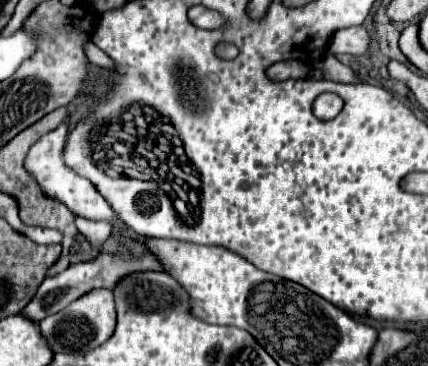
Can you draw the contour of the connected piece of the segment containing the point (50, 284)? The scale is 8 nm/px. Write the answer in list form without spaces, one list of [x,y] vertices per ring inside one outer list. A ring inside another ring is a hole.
[[[148,250],[142,256],[138,256],[138,258],[134,258],[134,256],[122,258],[122,256],[116,256],[116,254],[110,254],[110,252],[98,252],[98,256],[94,260],[70,264],[64,272],[60,272],[60,274],[56,274],[52,278],[46,278],[40,284],[36,296],[30,300],[30,304],[22,310],[22,314],[26,318],[34,320],[34,322],[40,322],[46,316],[52,316],[52,314],[60,312],[64,306],[68,306],[70,302],[74,302],[78,296],[88,294],[90,290],[96,290],[96,288],[114,290],[114,286],[122,278],[126,278],[126,276],[130,276],[134,272],[148,272],[148,270],[156,270],[156,272],[162,272],[164,270],[164,266],[158,262],[158,258],[154,254],[150,254]]]

